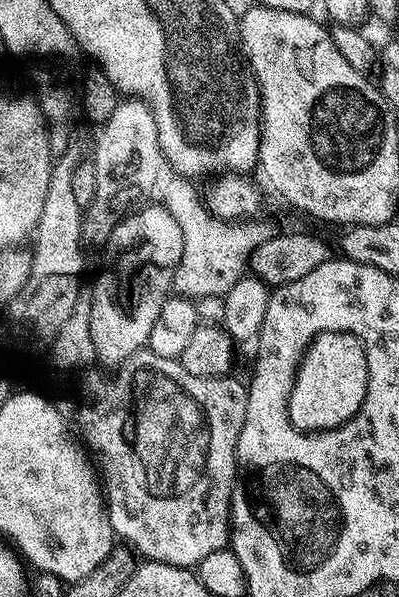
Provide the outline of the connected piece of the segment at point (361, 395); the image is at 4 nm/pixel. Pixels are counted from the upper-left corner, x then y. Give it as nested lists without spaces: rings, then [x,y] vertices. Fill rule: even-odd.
[[[324,332],[304,350],[288,399],[288,417],[300,432],[325,432],[346,423],[366,398],[366,354],[353,332]]]

